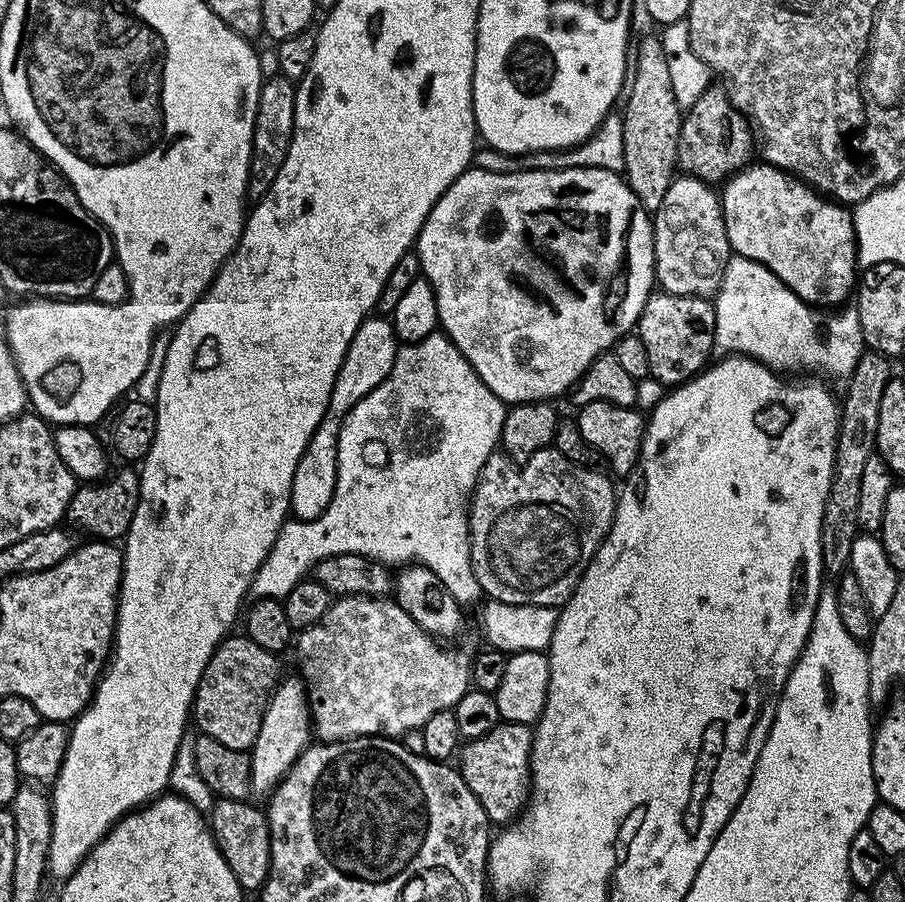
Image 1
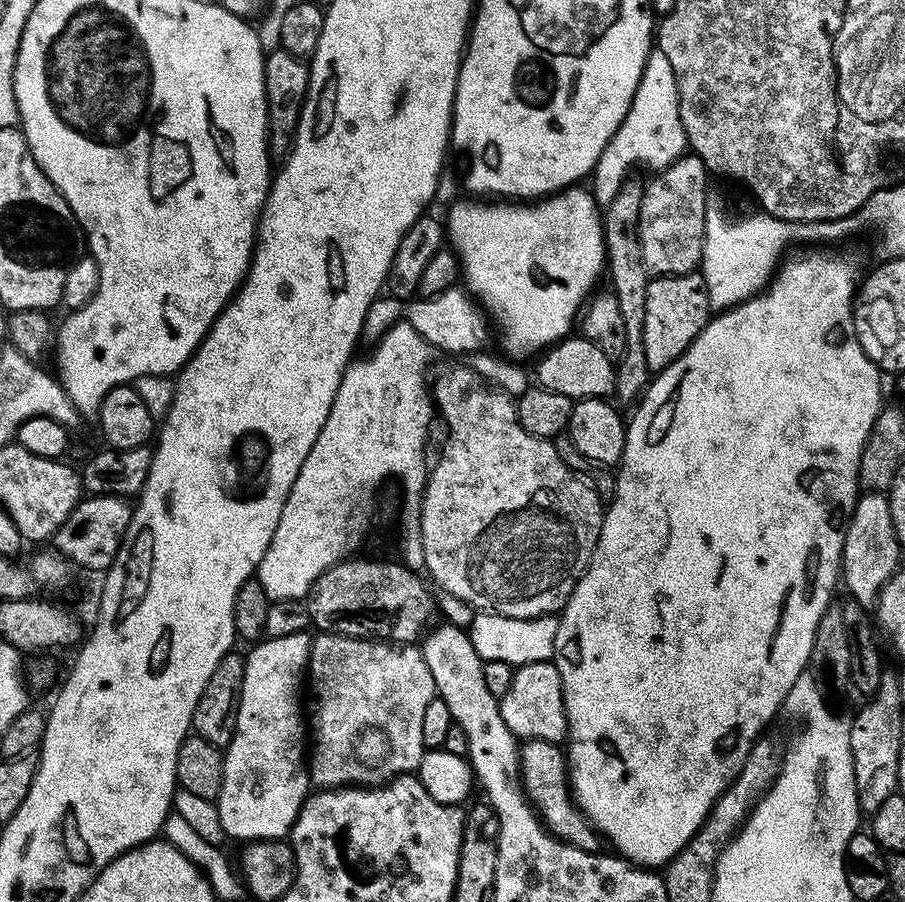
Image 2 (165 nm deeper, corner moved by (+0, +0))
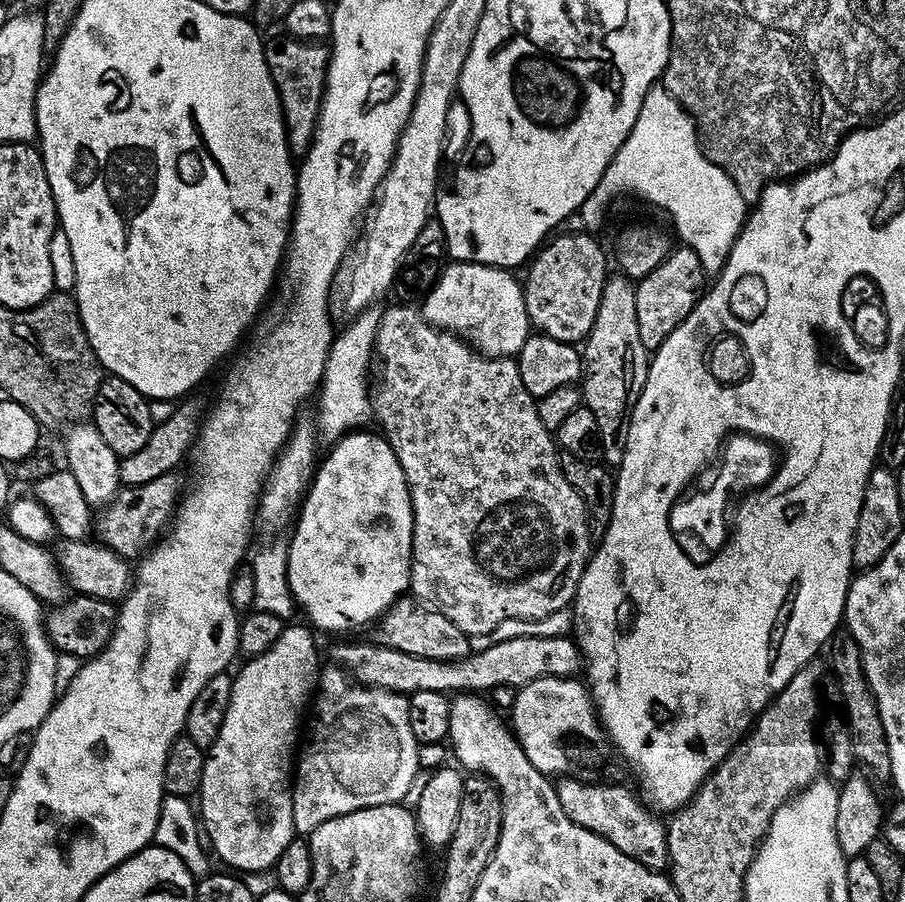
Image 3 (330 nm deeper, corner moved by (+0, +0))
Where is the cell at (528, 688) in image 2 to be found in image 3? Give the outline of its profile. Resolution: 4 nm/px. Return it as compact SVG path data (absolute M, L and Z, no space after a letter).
M547 676L523 684L510 709L510 727L526 758L545 776L573 776L596 782L608 759L614 756L614 749L596 714L591 691L578 681L567 676Z

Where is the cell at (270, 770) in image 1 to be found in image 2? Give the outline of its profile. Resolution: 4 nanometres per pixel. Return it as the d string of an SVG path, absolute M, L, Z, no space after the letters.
M308 632L298 634L286 634L286 638L264 638L255 645L252 653L247 653L244 662L244 681L240 691L240 701L236 707L236 729L232 735L232 741L224 752L224 777L222 778L222 790L214 803L218 810L218 818L222 818L222 830L225 837L232 836L239 842L251 842L254 840L278 840L287 837L291 833L294 822L302 810L304 801L310 795L310 777L306 763L306 712L300 709L300 687L305 687L308 659L312 649L312 636Z

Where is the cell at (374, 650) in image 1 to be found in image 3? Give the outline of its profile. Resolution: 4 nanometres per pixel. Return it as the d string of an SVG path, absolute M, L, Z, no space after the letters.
M324 666L321 667L318 687L310 704L310 720L311 716L312 736L303 737L302 747L294 764L292 805L297 833L312 832L322 822L335 816L350 814L354 810L403 801L403 796L411 790L412 783L414 788L417 783L416 772L421 771L420 744L414 738L414 730L410 730L407 695L359 684L343 668Z

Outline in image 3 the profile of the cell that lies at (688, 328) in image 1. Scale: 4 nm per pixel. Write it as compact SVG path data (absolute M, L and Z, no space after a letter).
M683 246L673 247L671 254L646 278L635 281L636 293L634 303L638 313L638 335L642 337L642 346L646 346L648 353L658 351L662 342L686 322L686 318L694 310L702 293L705 291L706 273L702 262L698 262L698 254L694 250Z

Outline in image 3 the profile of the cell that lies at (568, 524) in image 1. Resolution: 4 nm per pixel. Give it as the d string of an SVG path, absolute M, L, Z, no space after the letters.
M396 304L393 308L384 308L380 315L380 325L376 331L376 351L374 353L375 359L378 361L378 368L380 364L380 381L375 381L374 395L372 396L372 410L374 413L375 423L378 425L379 431L382 433L385 440L390 442L390 446L394 450L394 454L398 458L398 462L404 471L404 477L408 483L410 490L410 498L412 499L412 578L410 581L410 592L417 601L423 602L425 605L431 606L435 611L444 615L465 632L468 637L476 635L485 635L493 631L496 626L507 620L514 618L522 618L523 620L541 620L550 614L554 614L558 610L568 608L572 601L576 598L576 591L578 590L578 582L582 578L582 574L586 570L588 561L594 551L594 536L588 533L588 524L590 525L590 513L585 508L582 498L574 490L574 486L570 486L570 482L566 482L566 478L560 469L560 452L558 445L554 439L553 433L546 426L542 426L542 418L538 418L538 410L536 409L536 400L526 390L526 386L522 386L522 374L518 374L518 366L515 359L500 356L486 356L468 342L468 340L461 338L459 335L453 335L451 332L436 328L423 316L421 309L414 306L414 308L407 308L404 304Z

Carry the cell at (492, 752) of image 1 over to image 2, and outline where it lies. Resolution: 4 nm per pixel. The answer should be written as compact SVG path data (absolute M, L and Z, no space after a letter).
M525 740L520 744L520 783L545 828L553 836L578 850L600 852L602 837L572 799L566 752L560 744L545 740Z

